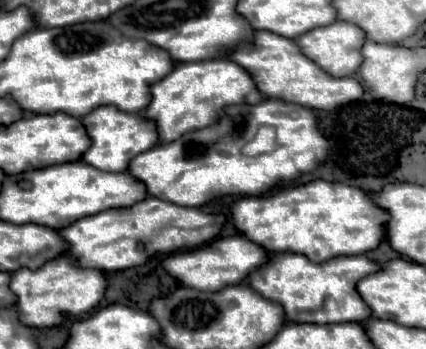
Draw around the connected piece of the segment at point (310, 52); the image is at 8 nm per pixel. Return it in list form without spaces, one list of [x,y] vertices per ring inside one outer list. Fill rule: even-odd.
[[[335,21],[331,25],[315,27],[315,29],[307,31],[307,33],[303,33],[297,41],[299,41],[301,51],[307,57],[311,57],[317,65],[327,69],[327,73],[331,73],[333,77],[347,77],[347,75],[355,75],[357,69],[361,67],[361,63],[363,63],[361,47],[367,41],[367,37],[365,37],[365,31],[361,27],[357,27],[355,23]]]

